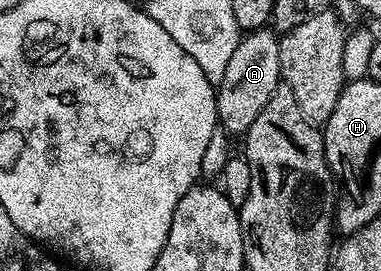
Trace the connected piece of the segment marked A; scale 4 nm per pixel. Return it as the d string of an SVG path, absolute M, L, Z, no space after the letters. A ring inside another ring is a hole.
M264 26L258 31L248 31L240 39L237 50L233 50L233 58L229 58L225 74L217 81L215 93L217 120L228 133L246 134L257 114L265 110L265 102L269 102L281 87L279 41L280 37L270 27Z

